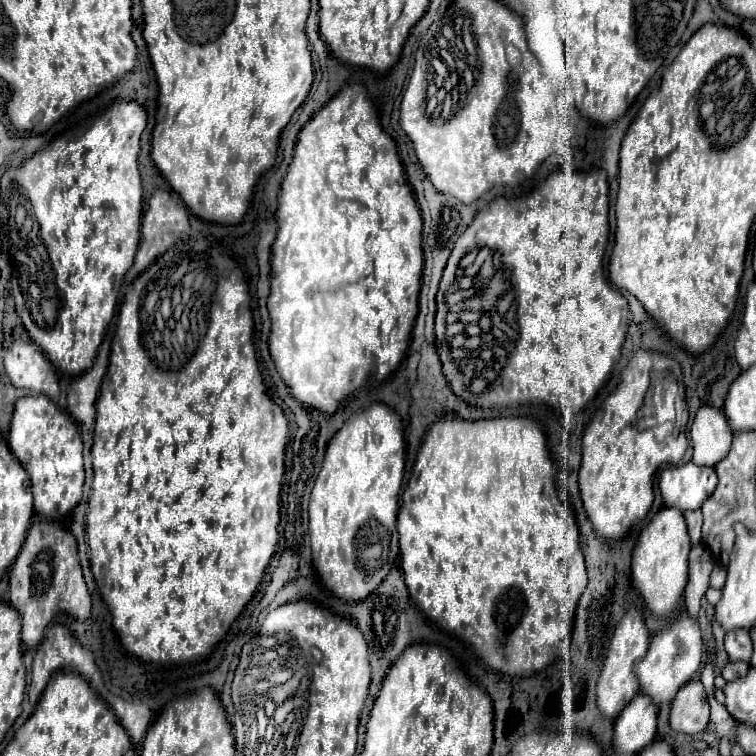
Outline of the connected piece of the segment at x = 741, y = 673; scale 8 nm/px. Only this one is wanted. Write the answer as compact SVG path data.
M737 661L737 663L729 663L721 675L725 677L725 681L733 681L733 679L739 679L739 677L745 677L749 671L749 663L745 661Z

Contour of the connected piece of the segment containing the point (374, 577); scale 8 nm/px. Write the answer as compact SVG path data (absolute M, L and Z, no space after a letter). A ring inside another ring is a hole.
M377 403L355 413L331 439L309 501L309 537L313 567L333 597L359 603L397 565L397 511L403 469L403 423L387 405Z

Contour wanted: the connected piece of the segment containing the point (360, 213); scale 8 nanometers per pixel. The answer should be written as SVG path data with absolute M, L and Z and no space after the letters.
M347 85L337 97L333 97L325 107L321 107L309 119L309 123L301 129L299 141L295 145L293 161L281 183L279 207L275 213L279 231L271 247L271 293L267 299L267 309L269 309L269 319L271 319L271 333L269 333L271 359L281 379L289 385L291 395L297 397L297 401L303 403L305 407L319 409L327 417L335 415L335 411L341 407L343 401L347 401L352 395L357 396L359 389L368 383L365 379L375 377L377 381L383 381L383 379L389 379L399 369L401 361L407 355L413 321L419 311L419 289L421 289L421 271L423 271L423 251L421 251L423 221L421 221L417 201L413 197L411 187L405 181L405 173L403 173L403 167L397 155L395 141L377 123L379 119L377 119L373 103L369 99L359 101L359 91L361 91L361 85Z

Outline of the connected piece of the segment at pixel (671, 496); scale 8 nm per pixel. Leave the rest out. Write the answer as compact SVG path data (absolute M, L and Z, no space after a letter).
M695 463L667 467L659 477L659 489L665 505L677 507L679 511L701 509L703 501L713 495L715 487L715 469L697 467Z

